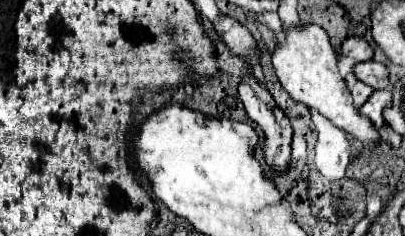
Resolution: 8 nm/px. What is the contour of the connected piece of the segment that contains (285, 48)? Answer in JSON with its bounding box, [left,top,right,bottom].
[271,23,379,147]

